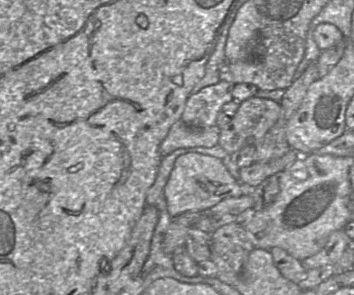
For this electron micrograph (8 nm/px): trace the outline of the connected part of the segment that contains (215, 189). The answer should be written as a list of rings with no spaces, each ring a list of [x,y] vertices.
[[[188,152],[175,160],[173,170],[164,188],[167,210],[176,217],[188,211],[205,211],[230,197],[246,193],[245,186],[235,179],[223,162],[211,155]]]

